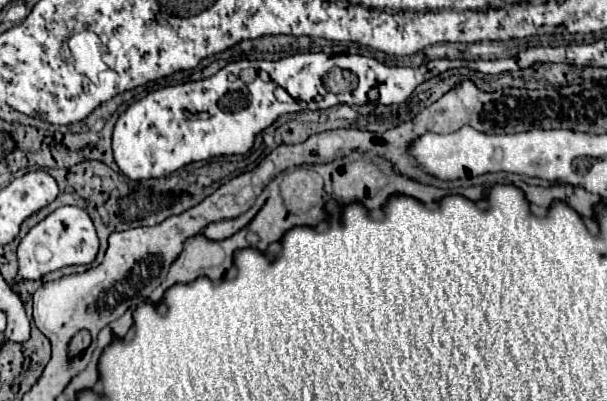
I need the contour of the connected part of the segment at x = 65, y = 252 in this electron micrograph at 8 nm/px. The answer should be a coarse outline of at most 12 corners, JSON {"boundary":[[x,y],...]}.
{"boundary":[[60,207],[18,245],[16,281],[98,255],[92,219]]}

